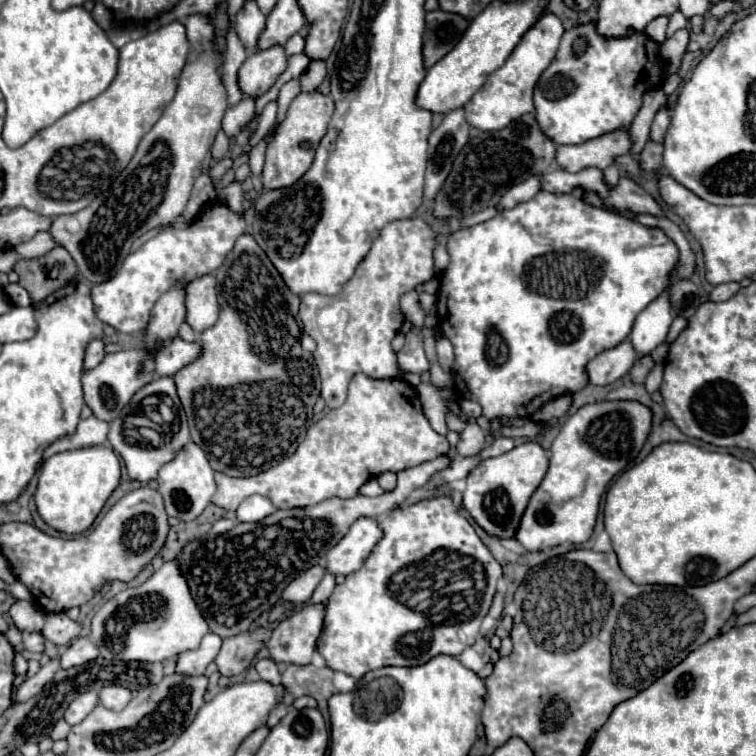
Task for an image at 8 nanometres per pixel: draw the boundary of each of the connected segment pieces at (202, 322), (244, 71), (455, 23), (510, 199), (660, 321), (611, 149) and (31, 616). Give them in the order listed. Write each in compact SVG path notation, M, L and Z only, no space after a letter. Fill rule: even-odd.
M205 274L187 286L187 322L195 332L203 332L217 322L217 280Z
M285 46L257 50L249 54L249 58L243 62L239 70L239 86L247 96L257 98L275 84L275 80L285 72L285 68L287 68Z
M433 10L427 12L427 30L425 30L425 66L431 68L435 62L439 62L453 46L461 40L463 32L467 30L469 20L461 14L445 12L445 10Z
M531 176L527 178L525 182L521 184L515 184L511 190L507 190L507 194L501 196L501 200L497 202L497 210L503 212L503 210L509 210L521 202L527 202L531 200L539 190L541 190L541 182L539 182L541 176Z
M663 292L637 316L629 340L639 354L651 354L661 342L665 342L671 322L673 314L669 304L669 292Z
M609 132L599 138L587 140L583 144L559 146L557 164L567 172L579 172L585 168L607 168L621 154L627 154L631 148L631 138L627 132Z
M15 602L11 606L11 618L13 618L13 624L23 632L23 630L35 630L35 632L41 632L43 624L45 624L45 616L43 610L39 610L33 602Z

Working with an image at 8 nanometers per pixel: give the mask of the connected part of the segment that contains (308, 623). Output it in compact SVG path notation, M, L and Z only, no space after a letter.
M305 602L301 610L283 618L269 642L269 654L275 662L285 664L309 664L313 652L317 648L317 638L321 634L325 620L325 604L309 604Z

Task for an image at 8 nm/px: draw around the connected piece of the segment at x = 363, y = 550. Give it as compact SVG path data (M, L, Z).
M359 518L349 532L329 550L325 568L331 574L351 574L363 566L373 546L383 538L383 528L375 518Z

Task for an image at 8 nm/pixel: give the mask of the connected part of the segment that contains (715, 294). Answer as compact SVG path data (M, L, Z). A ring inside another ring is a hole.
M737 282L719 284L719 286L715 286L715 290L711 292L711 300L713 300L713 302L725 302L725 300L729 300L733 294L737 294L739 288L741 288L741 286L739 286Z

